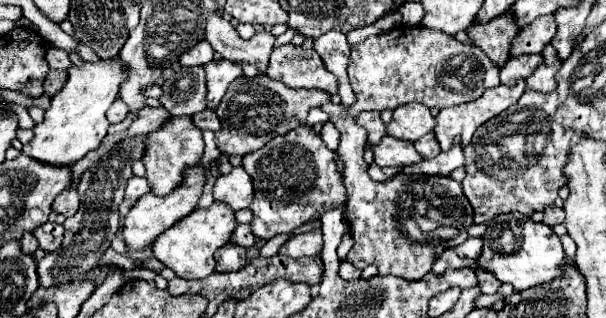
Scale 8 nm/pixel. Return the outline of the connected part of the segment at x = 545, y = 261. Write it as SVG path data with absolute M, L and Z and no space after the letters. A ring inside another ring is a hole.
M506 214L506 218L494 218L488 224L482 240L484 246L482 254L476 260L476 268L492 272L500 282L512 284L516 292L552 282L556 276L562 274L560 262L566 258L566 254L562 250L560 238L546 224L536 224L526 216L512 218L510 214Z

